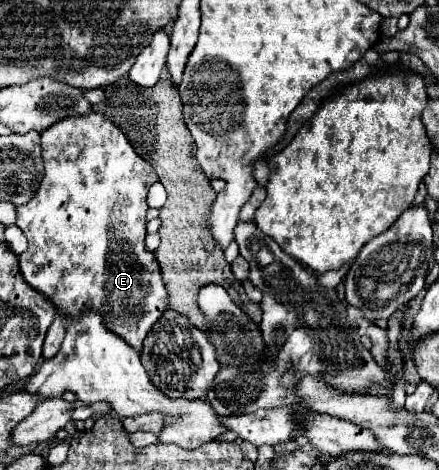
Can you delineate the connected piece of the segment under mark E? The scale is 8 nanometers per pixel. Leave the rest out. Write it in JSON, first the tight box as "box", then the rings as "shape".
{"box":[17,112,169,350],"shape":[[[97,112],[53,124],[41,134],[41,154],[45,162],[41,186],[27,204],[17,206],[17,226],[29,242],[29,248],[19,256],[23,278],[69,318],[87,310],[101,312],[111,332],[141,350],[149,328],[169,302],[159,264],[153,252],[145,250],[147,190],[157,182],[157,172],[133,150],[123,132],[115,124],[105,124]]]}

